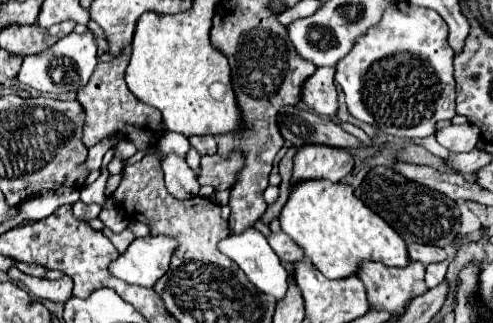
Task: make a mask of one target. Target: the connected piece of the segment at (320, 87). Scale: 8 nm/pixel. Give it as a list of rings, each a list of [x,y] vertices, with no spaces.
[[[317,68],[317,72],[303,82],[301,100],[321,116],[335,116],[337,112],[337,90],[333,74],[335,68]]]

